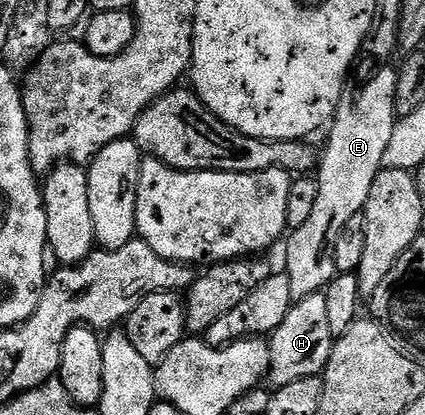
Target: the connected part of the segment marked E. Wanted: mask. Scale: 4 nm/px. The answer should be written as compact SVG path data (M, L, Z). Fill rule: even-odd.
M379 69L364 85L359 85L356 89L348 88L339 100L335 116L329 125L331 134L328 135L327 146L323 149L324 157L322 153L317 161L317 204L313 206L309 220L303 226L290 230L286 238L285 272L292 298L321 293L337 276L333 263L333 247L345 223L362 214L369 199L369 187L373 187L373 179L377 179L379 170L383 168L385 147L389 147L389 138L393 136L393 127L397 120L396 91L396 70Z

